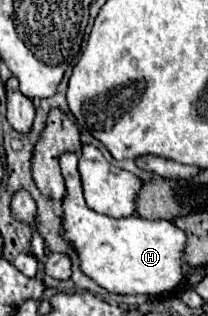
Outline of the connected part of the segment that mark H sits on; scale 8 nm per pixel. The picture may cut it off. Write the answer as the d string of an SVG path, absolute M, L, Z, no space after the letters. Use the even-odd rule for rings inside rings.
M60 155L60 169L66 181L60 231L62 237L78 253L80 271L84 275L88 275L106 291L120 295L160 295L174 289L182 281L182 249L186 243L184 231L180 231L172 221L166 219L148 221L140 215L114 219L108 215L100 215L86 207L78 175L78 155Z

